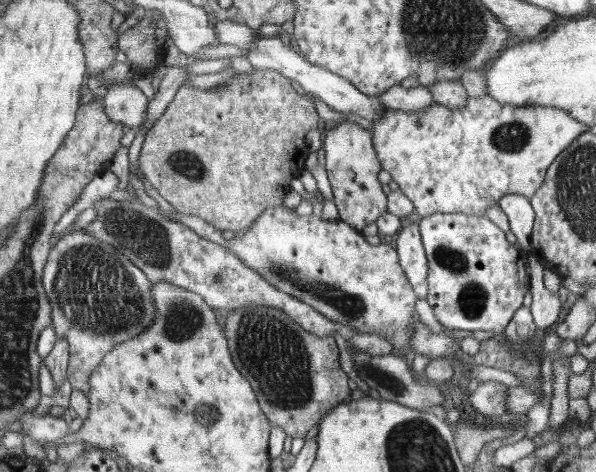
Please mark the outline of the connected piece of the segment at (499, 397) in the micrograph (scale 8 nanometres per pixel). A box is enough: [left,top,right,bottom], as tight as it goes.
[470,381,507,417]

